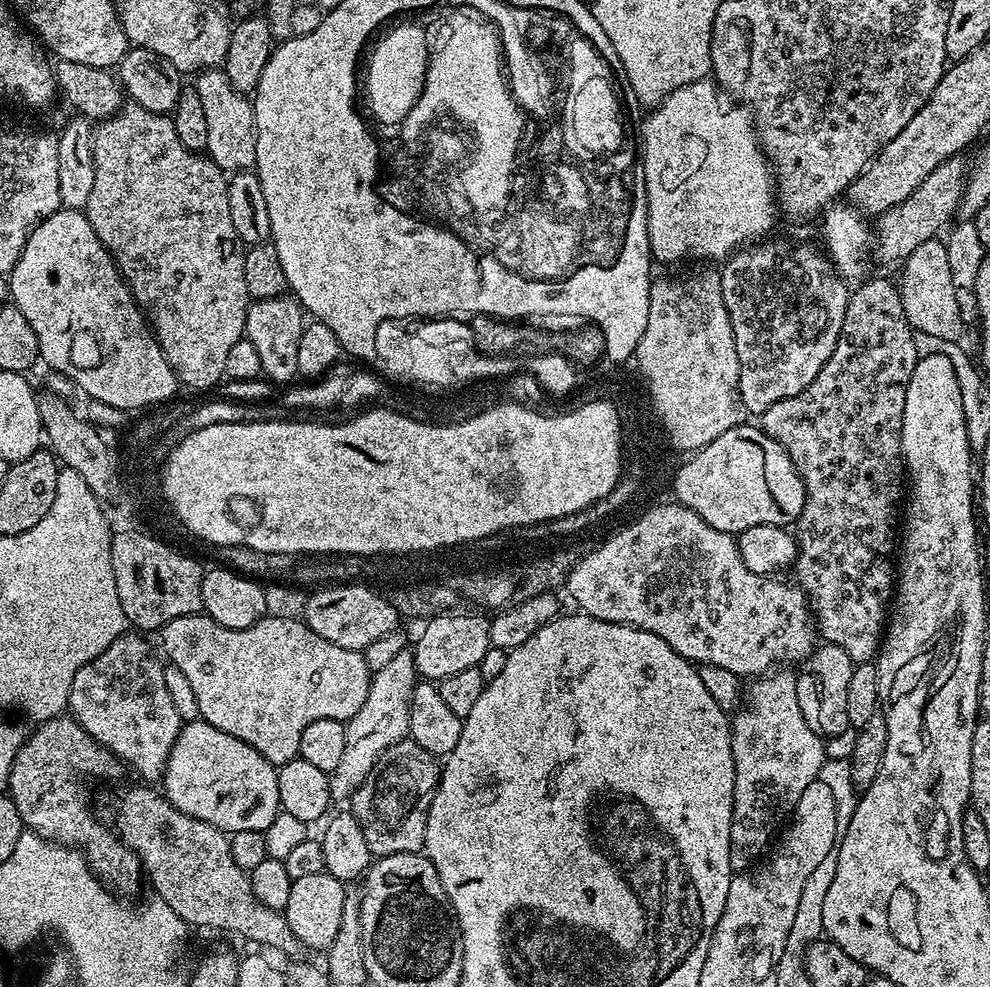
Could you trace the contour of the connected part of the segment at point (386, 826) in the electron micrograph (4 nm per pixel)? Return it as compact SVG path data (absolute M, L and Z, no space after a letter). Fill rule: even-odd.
M410 738L397 742L382 757L382 763L350 797L352 816L362 826L366 846L373 857L424 852L424 831L432 794L440 781L441 765ZM352 804L352 805L351 805Z

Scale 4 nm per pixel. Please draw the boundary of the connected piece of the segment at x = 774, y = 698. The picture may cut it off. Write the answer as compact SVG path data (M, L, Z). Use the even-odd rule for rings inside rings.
M772 670L753 679L746 688L746 703L735 709L730 720L732 753L734 754L734 790L732 791L732 821L730 822L730 866L733 873L751 869L752 859L769 847L778 829L795 810L806 786L817 779L826 761L825 741L821 733L804 717L800 696L796 693L796 676L792 670Z

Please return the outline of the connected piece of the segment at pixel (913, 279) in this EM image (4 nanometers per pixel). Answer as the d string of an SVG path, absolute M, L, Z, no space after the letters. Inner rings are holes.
M938 238L922 242L921 246L918 246L913 254L903 261L901 270L898 287L906 318L913 331L959 343L964 338L962 336L966 323L961 318L958 301L956 301L945 243Z

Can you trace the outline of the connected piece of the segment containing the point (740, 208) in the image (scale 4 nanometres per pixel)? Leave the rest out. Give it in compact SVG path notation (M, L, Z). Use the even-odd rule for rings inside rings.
M711 79L690 82L678 90L674 90L661 104L655 105L648 117L642 120L642 191L648 203L648 245L652 251L653 261L664 264L676 264L679 260L704 260L700 262L723 262L738 248L749 242L759 241L767 237L772 223L778 217L778 200L774 195L774 173L769 165L768 157L760 147L758 133L747 107L741 106L728 93L721 90Z

